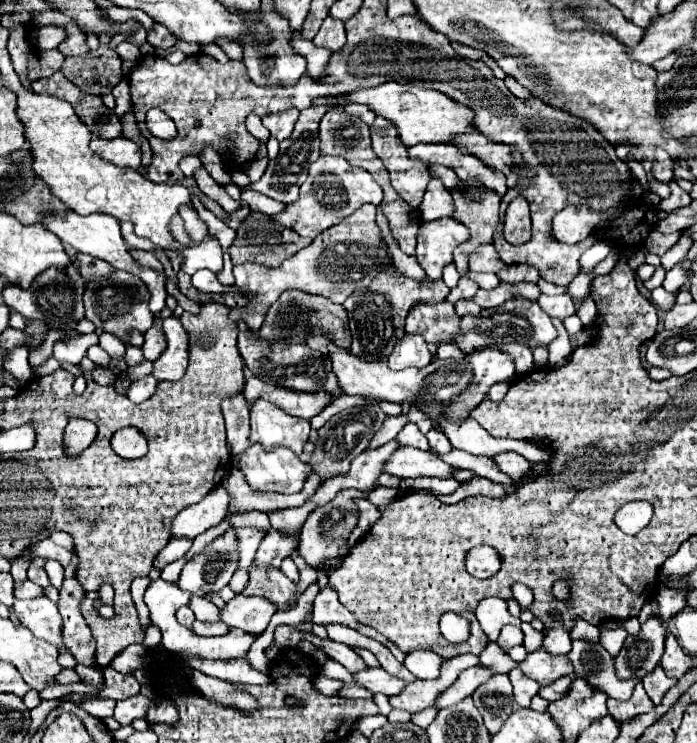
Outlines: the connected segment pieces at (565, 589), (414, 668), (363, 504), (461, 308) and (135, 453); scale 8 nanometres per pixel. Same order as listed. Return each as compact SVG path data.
M568 578L556 580L554 586L552 586L552 594L554 594L558 600L568 600L568 598L570 598L570 580L568 580Z
M416 650L408 654L404 660L404 666L416 678L426 678L426 680L438 678L440 664L442 664L442 658L431 650Z
M360 500L358 526L360 526L362 530L368 530L368 528L376 522L376 518L380 518L380 510L378 510L374 504L370 504L368 500Z
M462 300L462 302L456 302L454 306L456 306L458 316L466 316L466 314L478 314L478 312L482 312L482 308L480 308L480 306L476 306L476 302L472 302L472 300Z
M122 428L112 436L112 448L122 458L140 458L148 452L146 438L136 428Z

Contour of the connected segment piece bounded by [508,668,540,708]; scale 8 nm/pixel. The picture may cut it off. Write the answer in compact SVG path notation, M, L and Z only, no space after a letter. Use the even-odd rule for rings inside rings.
M518 668L510 670L508 676L510 676L510 682L512 682L512 686L514 686L514 700L516 700L516 704L528 708L532 696L538 694L540 684L538 684L536 680L528 678L528 676L526 676L522 670L518 670Z

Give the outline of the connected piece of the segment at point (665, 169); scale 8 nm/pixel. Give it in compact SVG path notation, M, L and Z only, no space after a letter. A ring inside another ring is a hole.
M658 152L658 154L656 154L654 176L656 176L656 180L660 180L660 182L670 182L670 178L672 178L672 158L668 158L666 152Z

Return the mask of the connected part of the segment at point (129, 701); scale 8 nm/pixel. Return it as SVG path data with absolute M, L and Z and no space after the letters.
M134 694L134 696L130 696L130 698L126 698L126 700L120 700L120 702L116 704L114 718L116 718L122 726L126 726L126 724L130 724L130 722L136 720L136 718L146 718L148 706L150 706L150 700L148 700L146 696Z

